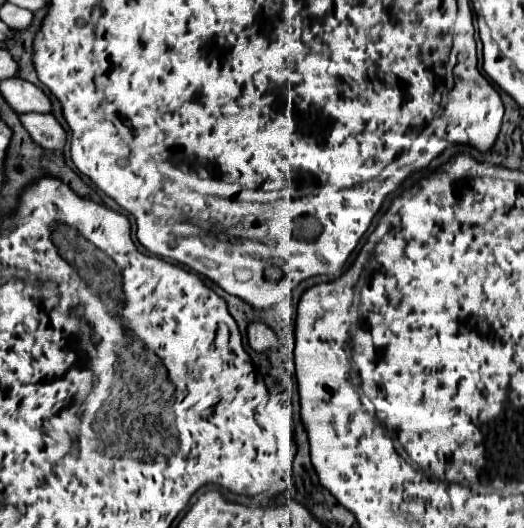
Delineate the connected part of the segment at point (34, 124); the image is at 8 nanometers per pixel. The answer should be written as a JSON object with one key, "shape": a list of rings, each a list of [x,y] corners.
{"shape":[[[19,114],[21,124],[31,134],[31,138],[47,148],[47,150],[61,150],[65,144],[65,130],[51,114]]]}

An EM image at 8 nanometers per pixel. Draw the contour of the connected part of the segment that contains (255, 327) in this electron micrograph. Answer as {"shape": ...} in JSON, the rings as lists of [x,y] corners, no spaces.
{"shape":[[[255,322],[255,324],[249,324],[247,340],[249,340],[251,350],[255,350],[255,352],[267,352],[267,350],[277,342],[277,336],[275,336],[275,332],[273,332],[271,328],[267,328],[265,324]]]}

